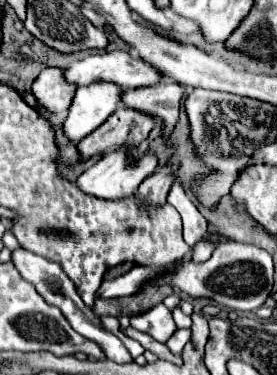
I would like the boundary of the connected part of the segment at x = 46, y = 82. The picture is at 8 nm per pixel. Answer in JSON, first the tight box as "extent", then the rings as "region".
{"extent":[32,68,78,112],"region":[[[46,68],[42,70],[40,78],[34,80],[32,90],[34,96],[40,100],[42,106],[46,106],[52,112],[68,112],[68,106],[72,102],[72,94],[78,86],[72,86],[64,78],[62,68]]]}

